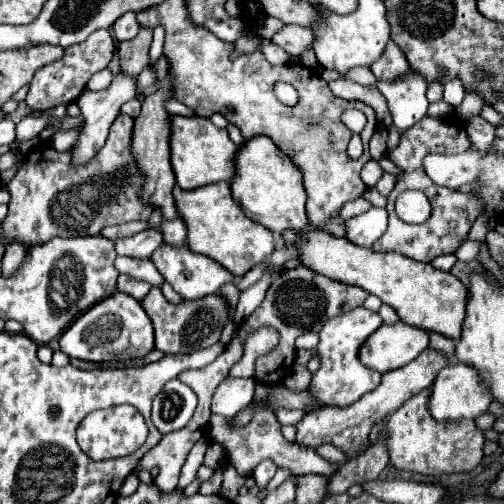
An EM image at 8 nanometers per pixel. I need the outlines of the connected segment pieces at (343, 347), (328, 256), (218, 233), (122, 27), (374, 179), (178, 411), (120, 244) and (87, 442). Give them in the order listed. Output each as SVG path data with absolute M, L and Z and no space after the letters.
M356 307L324 323L320 331L318 347L310 351L304 351L304 349L298 351L298 357L296 357L298 365L306 365L314 355L320 357L320 369L312 375L312 383L310 383L312 405L306 409L306 413L318 411L320 407L342 407L344 409L380 385L382 375L376 373L374 369L368 369L360 361L360 347L380 325L382 325L382 319L378 317L378 313L368 311L364 307Z
M290 229L282 233L282 239L286 245L294 245L298 249L296 259L300 261L300 265L334 281L366 289L368 293L380 297L382 303L392 305L404 323L420 327L424 331L442 333L450 339L460 337L468 289L464 289L462 281L456 279L452 273L440 271L430 263L412 261L400 253L376 253L372 249L352 245L352 241L334 237L324 229Z
M218 181L214 185L206 185L192 191L184 191L176 185L174 197L176 209L180 211L182 221L186 221L188 249L218 261L236 277L242 277L248 269L258 265L266 255L274 251L274 235L242 213L242 209L232 201L230 185L226 181Z
M124 13L120 18L116 20L116 23L112 25L112 31L114 31L114 37L118 41L130 41L132 37L136 37L138 33L138 21L136 21L136 13Z
M370 159L360 173L361 179L367 187L374 187L382 175L384 175L384 169L380 167L380 163L376 159Z
M168 381L166 391L160 391L152 405L152 423L156 429L166 435L182 429L196 411L196 393L180 381Z
M146 229L134 237L126 237L126 239L118 239L116 245L116 253L124 255L124 257L132 257L132 259L150 259L152 253L164 243L164 235L156 229Z
M128 405L110 407L102 411L92 411L76 429L76 439L80 449L96 459L112 459L114 449L128 447L128 425L126 425Z

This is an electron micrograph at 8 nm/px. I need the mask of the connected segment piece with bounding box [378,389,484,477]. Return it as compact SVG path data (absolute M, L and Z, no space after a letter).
M426 389L424 393L418 393L416 397L408 399L396 413L388 415L384 419L384 431L388 431L388 437L380 439L378 441L384 441L390 449L390 461L396 469L400 471L416 471L416 473L422 473L422 475L432 475L432 477L438 477L438 475L452 475L452 473L468 473L472 471L480 461L482 461L482 447L484 447L484 435L482 431L474 425L474 421L466 421L466 423L438 423L430 417L428 413L428 393L430 389Z

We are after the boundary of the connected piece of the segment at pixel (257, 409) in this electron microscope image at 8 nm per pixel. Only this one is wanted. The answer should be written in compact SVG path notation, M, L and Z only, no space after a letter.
M256 381L256 393L254 393L254 405L252 405L252 421L250 425L242 425L236 427L232 423L232 419L228 417L220 417L220 415L212 415L210 423L208 423L208 437L214 443L220 443L226 455L226 461L236 469L236 473L240 477L248 477L254 473L258 461L274 461L278 467L288 469L294 477L298 475L308 475L308 473L318 473L318 475L326 475L332 477L336 473L336 465L324 461L314 449L308 449L304 445L298 443L288 443L282 433L280 433L280 423L274 415L274 411L268 407L268 391L272 389L272 385L264 385L264 381Z

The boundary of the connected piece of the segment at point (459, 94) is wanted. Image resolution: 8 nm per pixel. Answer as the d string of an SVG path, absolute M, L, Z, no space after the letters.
M458 79L448 81L444 85L444 101L448 105L452 105L452 107L458 107L462 103L462 99L464 99L464 87L462 87L462 83Z

